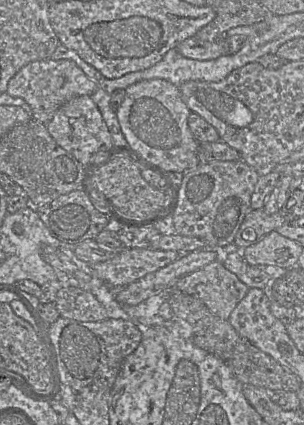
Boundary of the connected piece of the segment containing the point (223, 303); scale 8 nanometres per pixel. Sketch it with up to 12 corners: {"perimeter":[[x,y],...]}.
{"perimeter":[[219,261],[174,287],[224,320],[250,289]]}

